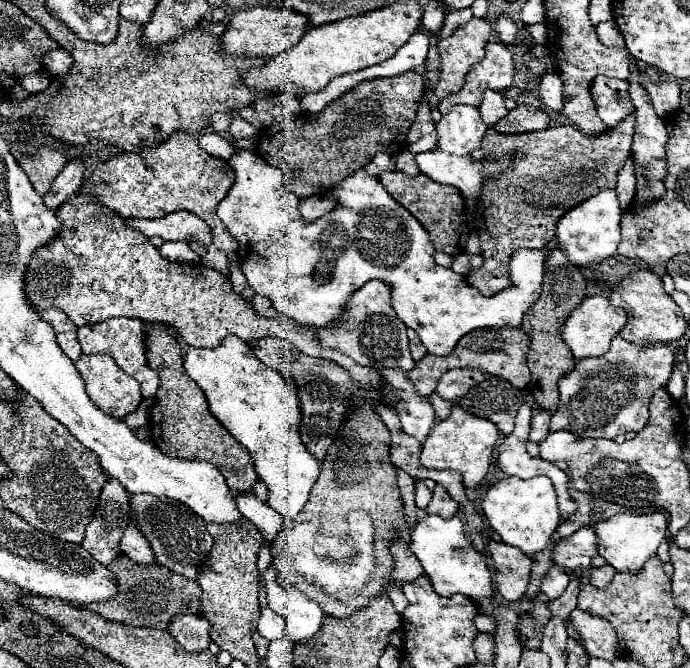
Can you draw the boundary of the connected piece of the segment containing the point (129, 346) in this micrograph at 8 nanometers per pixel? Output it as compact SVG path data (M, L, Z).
M111 317L103 323L79 327L77 339L79 339L83 353L107 353L107 355L111 355L115 359L115 363L125 373L129 373L131 377L135 377L139 381L143 399L151 399L157 391L157 373L153 369L149 369L149 365L145 361L145 329L147 329L147 323L143 323L139 319Z

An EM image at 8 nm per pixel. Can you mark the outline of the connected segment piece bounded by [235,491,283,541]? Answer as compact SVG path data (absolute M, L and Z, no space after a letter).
M235 493L235 503L239 513L249 519L257 529L263 531L263 535L271 541L275 537L275 533L281 529L281 517L279 513L271 511L269 505L265 505L263 501L259 501L255 497L255 493Z

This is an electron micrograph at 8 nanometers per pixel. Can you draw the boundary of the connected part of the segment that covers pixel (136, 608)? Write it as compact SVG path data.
M123 555L117 557L115 561L111 561L105 567L115 575L119 593L113 595L109 601L91 603L91 605L81 607L81 609L93 611L93 613L101 615L103 619L117 621L117 623L123 623L123 625L157 627L157 629L167 629L173 615L197 613L197 609L199 609L201 589L199 589L197 581L175 575L161 565L135 565L133 561L129 561Z

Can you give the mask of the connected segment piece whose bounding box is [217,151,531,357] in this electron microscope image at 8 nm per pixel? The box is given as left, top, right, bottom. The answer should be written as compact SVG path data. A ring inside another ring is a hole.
M237 151L231 155L229 163L237 177L225 199L217 205L217 215L239 245L237 256L251 289L265 295L281 315L295 319L299 325L331 327L343 315L351 293L355 293L365 281L381 279L391 285L393 309L403 323L417 331L427 353L443 357L449 355L457 341L473 329L507 325L519 327L525 311L531 307L507 305L501 299L503 293L485 297L471 287L463 275L457 275L453 269L437 267L433 261L435 247L431 245L429 233L419 225L419 221L415 221L415 217L411 217L411 213L407 213L407 209L391 199L377 177L365 171L357 171L331 189L331 193L339 197L339 209L313 223L306 223L297 209L300 200L285 187L287 177L281 169L271 167L253 151Z

